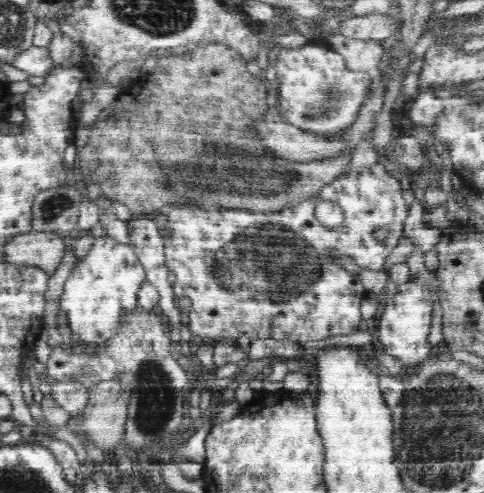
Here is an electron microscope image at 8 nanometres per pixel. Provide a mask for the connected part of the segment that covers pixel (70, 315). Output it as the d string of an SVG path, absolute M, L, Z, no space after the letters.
M110 233L104 237L96 237L86 256L80 258L72 269L61 295L60 308L66 312L68 326L72 333L89 344L106 345L106 340L123 328L124 316L134 312L138 290L145 281L144 267L130 244L114 240Z

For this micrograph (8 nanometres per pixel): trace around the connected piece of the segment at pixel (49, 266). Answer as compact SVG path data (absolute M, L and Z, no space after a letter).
M31 230L6 242L2 261L34 265L51 274L68 250L58 233Z

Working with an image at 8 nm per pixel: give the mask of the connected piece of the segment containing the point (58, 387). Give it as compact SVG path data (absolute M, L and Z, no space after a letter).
M76 379L53 380L51 396L64 410L74 418L88 404L89 387Z

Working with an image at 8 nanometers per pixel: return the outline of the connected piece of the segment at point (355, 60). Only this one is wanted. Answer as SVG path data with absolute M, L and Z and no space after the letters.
M333 33L327 39L328 45L344 59L349 70L357 72L378 71L384 54L383 46L374 40L350 40L348 37Z

